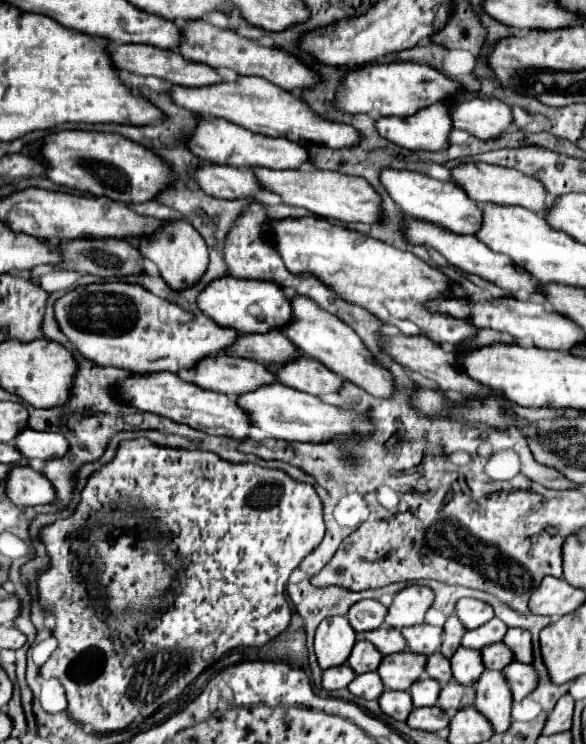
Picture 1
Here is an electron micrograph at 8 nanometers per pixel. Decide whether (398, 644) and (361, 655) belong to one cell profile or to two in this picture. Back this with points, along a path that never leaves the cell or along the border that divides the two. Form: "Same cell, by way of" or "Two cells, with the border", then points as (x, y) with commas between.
Two cells, with the border (359, 639), (373, 643), (373, 645), (375, 645), (375, 647), (377, 647), (377, 649), (381, 652), (381, 655), (384, 656)

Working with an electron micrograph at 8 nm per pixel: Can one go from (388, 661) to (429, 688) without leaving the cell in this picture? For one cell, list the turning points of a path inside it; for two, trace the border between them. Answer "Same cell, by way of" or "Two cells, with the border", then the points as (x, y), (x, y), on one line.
Two cells, with the border (408, 691), (411, 688), (411, 685), (415, 684), (415, 681), (417, 681), (417, 679), (420, 679), (424, 674)

